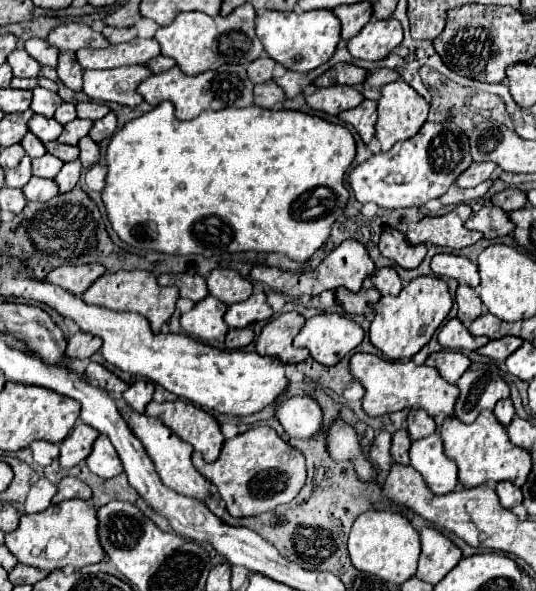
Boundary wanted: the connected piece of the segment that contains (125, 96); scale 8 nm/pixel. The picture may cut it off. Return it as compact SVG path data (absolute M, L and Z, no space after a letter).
M145 64L121 66L113 70L85 70L83 92L97 102L117 102L135 108L143 102L137 86L151 74L153 72Z

